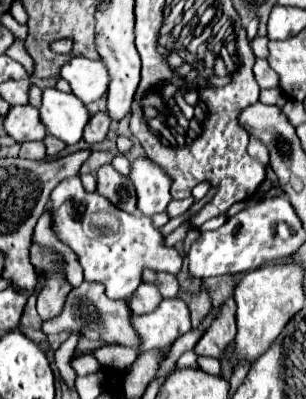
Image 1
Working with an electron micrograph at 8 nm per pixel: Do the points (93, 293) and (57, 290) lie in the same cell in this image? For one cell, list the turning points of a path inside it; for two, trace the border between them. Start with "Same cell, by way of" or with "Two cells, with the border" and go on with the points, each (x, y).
Two cells, with the border (43, 321), (57, 318), (57, 315), (61, 314), (71, 289)

